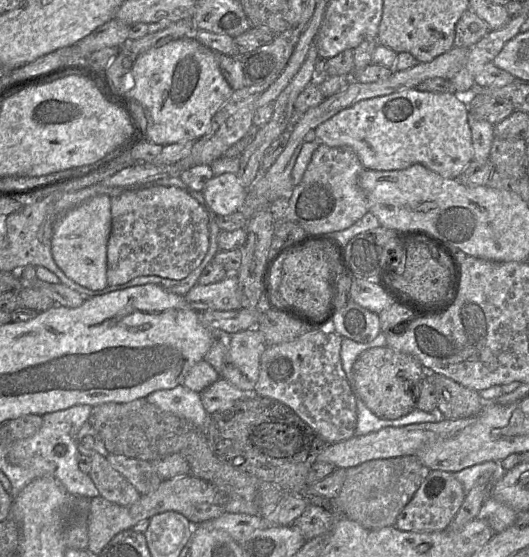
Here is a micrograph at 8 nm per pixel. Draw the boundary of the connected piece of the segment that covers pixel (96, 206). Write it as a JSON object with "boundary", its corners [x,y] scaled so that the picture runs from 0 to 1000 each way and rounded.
{"boundary":[[[183,350],[127,379],[104,400],[96,449],[104,472],[142,508],[193,521],[202,506],[202,442],[212,411],[210,354]]]}

